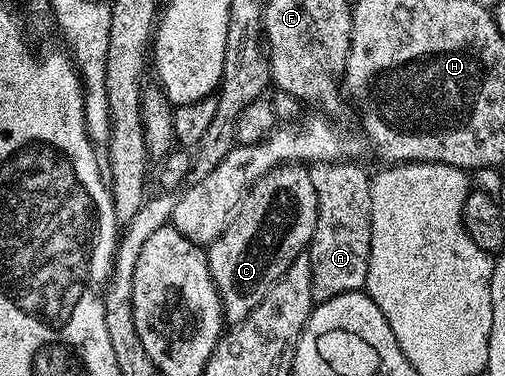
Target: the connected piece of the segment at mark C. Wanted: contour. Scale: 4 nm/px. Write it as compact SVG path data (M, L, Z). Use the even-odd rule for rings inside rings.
M282 163L274 167L269 173L265 173L251 186L247 196L240 203L227 228L206 248L209 273L213 277L213 285L219 294L219 300L223 306L223 318L228 324L240 323L277 285L279 278L293 265L297 256L304 254L311 246L311 238L317 225L317 189L313 189L313 180L309 177L306 166L298 163Z

